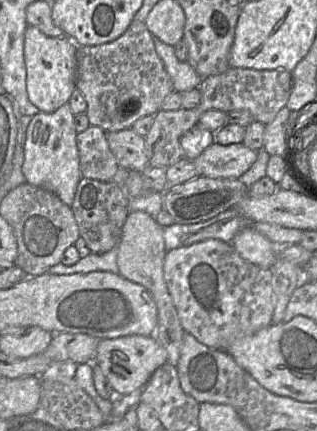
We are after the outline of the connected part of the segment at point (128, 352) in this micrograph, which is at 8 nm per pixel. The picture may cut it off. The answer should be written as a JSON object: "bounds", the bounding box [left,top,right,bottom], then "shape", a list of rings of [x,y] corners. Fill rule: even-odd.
{"bounds":[96,335,167,394],"shape":[[[130,335],[101,339],[97,345],[96,363],[107,377],[112,389],[119,394],[130,394],[143,389],[154,371],[167,362],[167,352],[155,335]]]}

